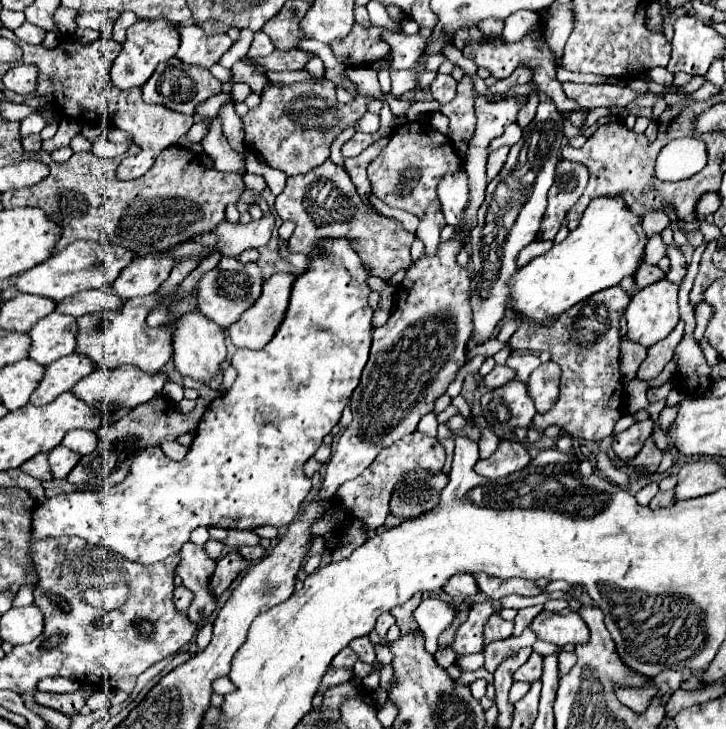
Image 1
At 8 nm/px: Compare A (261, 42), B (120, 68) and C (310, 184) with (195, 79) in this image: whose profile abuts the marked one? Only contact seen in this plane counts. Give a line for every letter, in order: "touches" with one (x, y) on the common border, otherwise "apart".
A: apart
B: touches (156, 67)
C: apart

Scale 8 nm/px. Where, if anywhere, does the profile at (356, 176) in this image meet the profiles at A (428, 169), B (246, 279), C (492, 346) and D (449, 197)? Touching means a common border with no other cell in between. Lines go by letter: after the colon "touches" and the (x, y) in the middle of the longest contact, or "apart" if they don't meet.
A: touches (369, 164)
B: apart
C: apart
D: apart

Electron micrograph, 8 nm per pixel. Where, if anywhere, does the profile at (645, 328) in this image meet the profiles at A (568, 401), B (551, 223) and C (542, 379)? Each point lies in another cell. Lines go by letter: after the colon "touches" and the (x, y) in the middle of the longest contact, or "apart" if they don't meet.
A: touches (628, 304)
B: apart
C: apart

